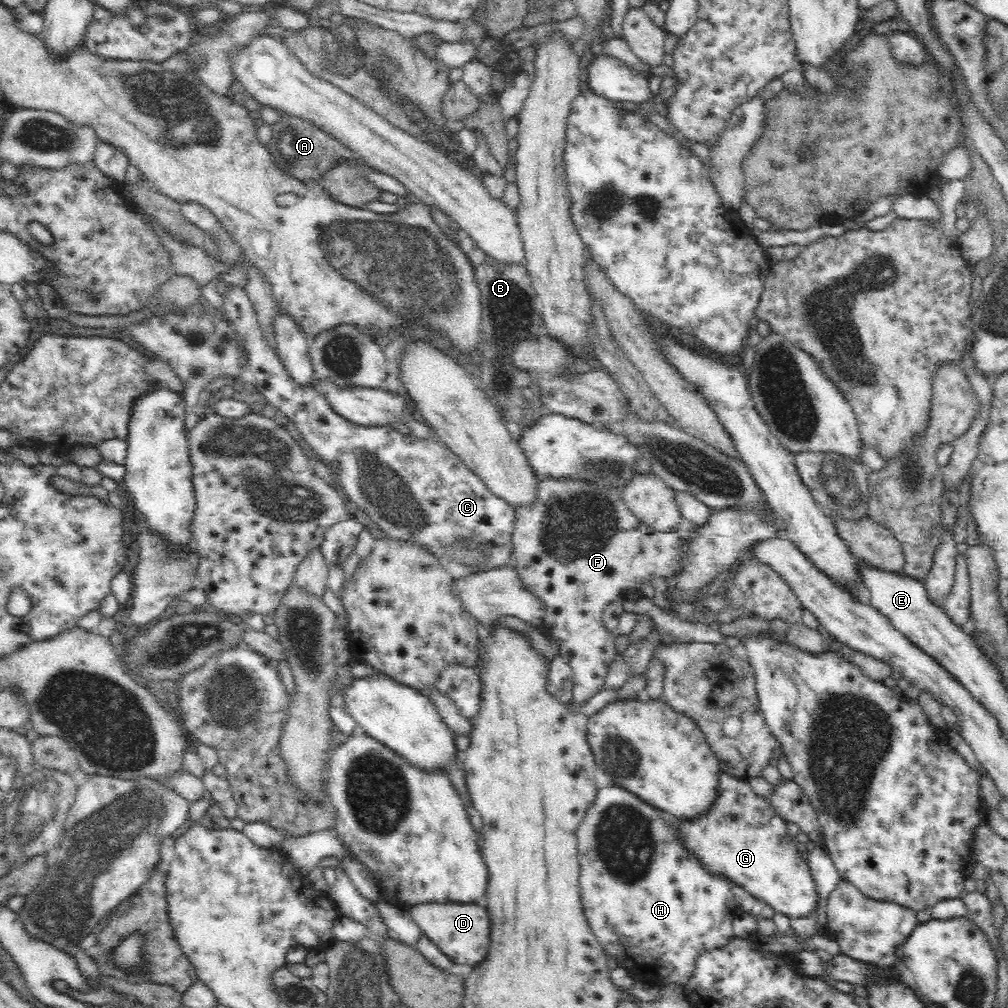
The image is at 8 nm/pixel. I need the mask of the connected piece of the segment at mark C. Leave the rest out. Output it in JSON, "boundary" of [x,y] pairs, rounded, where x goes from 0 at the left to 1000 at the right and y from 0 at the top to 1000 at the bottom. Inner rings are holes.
{"boundary":[[[219,279],[217,292],[220,308],[247,355],[251,385],[292,419],[314,451],[326,458],[337,459],[337,480],[343,493],[357,502],[359,513],[376,520],[383,531],[411,535],[425,543],[440,559],[452,556],[461,561],[476,559],[482,563],[502,560],[509,542],[507,532],[512,501],[490,489],[482,477],[476,475],[439,438],[415,435],[410,431],[401,432],[385,421],[355,423],[333,413],[319,393],[288,372],[260,324],[254,303],[242,284]],[[454,528],[460,528],[470,537],[482,537],[482,549],[486,547],[486,550],[479,552],[479,548],[455,548],[453,544],[445,544],[447,538],[456,533]]]}

